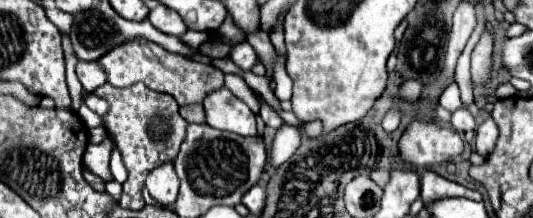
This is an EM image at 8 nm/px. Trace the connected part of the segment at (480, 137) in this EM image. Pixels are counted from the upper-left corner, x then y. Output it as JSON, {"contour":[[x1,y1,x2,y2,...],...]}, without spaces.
{"contour":[[485,117,485,119,479,123,477,133,475,133,475,151,481,153,483,157,487,157,487,155,493,151,493,147,495,147,497,135,499,135,499,131,497,131,495,121,493,121,491,117]]}

